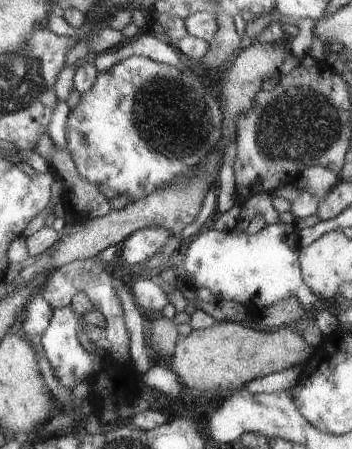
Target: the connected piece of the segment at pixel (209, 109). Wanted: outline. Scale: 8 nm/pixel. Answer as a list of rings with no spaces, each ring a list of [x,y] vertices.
[[[129,56],[120,61],[115,67],[101,72],[96,79],[95,85],[84,94],[76,107],[71,110],[67,120],[67,141],[69,142],[68,151],[71,152],[76,161],[77,169],[80,174],[91,183],[101,187],[103,193],[111,200],[119,195],[126,195],[128,202],[134,202],[139,198],[144,198],[152,193],[153,190],[160,190],[168,186],[171,182],[187,178],[194,167],[201,163],[206,154],[214,149],[214,146],[220,138],[220,123],[222,122],[222,111],[218,104],[218,99],[213,95],[213,86],[210,80],[205,77],[197,77],[196,74],[178,70],[171,64],[153,61],[143,56]]]

